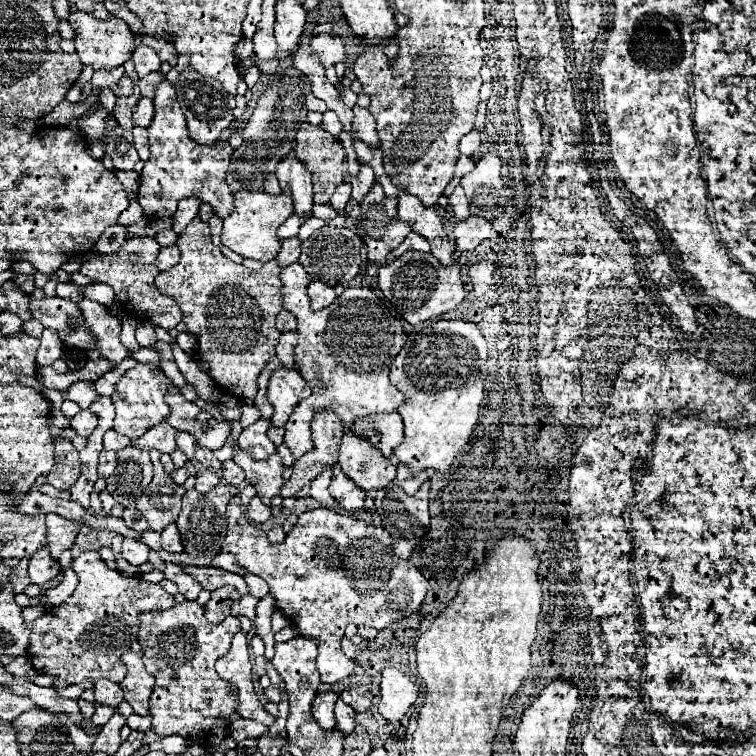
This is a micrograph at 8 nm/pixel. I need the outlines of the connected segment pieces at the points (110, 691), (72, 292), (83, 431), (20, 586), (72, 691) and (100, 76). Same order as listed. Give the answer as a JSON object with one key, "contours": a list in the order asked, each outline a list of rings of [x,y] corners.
{"contours":[[[[99,679],[95,683],[95,703],[97,705],[107,705],[107,707],[117,707],[123,701],[123,689],[109,681],[109,679]]],[[[69,281],[69,283],[59,283],[57,285],[57,297],[69,299],[73,303],[79,303],[79,299],[83,299],[83,293],[81,293],[79,285],[75,285],[73,281]]],[[[79,411],[73,419],[71,419],[71,427],[77,431],[77,435],[81,435],[81,437],[89,437],[93,431],[95,431],[95,427],[97,427],[97,415],[93,415],[91,411]]],[[[23,559],[17,567],[13,567],[13,571],[11,571],[11,575],[9,575],[9,581],[11,581],[15,593],[23,593],[25,587],[31,583],[29,577],[27,577],[27,565],[29,565],[29,561]]],[[[85,680],[81,682],[80,685],[73,684],[63,689],[56,689],[56,691],[62,697],[70,698],[70,699],[78,699],[85,689],[89,689],[93,687],[94,687],[94,682]]],[[[119,66],[111,70],[95,71],[91,79],[91,87],[93,89],[103,89],[103,87],[111,87],[113,83],[117,83],[124,75],[124,67]]]]}

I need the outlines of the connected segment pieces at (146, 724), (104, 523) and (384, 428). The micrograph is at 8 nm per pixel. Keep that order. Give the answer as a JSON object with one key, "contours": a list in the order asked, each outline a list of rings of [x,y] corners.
{"contours":[[[[131,715],[129,719],[127,719],[127,725],[131,727],[131,729],[135,729],[135,731],[147,731],[149,727],[151,727],[151,717],[147,715],[147,717],[139,717],[139,715]]],[[[107,515],[107,517],[101,517],[101,519],[99,519],[99,525],[101,525],[103,529],[115,531],[115,533],[119,533],[119,535],[123,535],[123,537],[141,539],[141,533],[137,533],[137,531],[131,531],[129,527],[125,527],[123,519],[117,519],[117,517],[111,517],[111,515]]],[[[375,413],[353,423],[353,431],[371,443],[385,455],[391,457],[393,449],[403,441],[403,419],[395,413]]]]}

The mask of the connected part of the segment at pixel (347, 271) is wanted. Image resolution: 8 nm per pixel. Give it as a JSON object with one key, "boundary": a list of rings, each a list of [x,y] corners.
{"boundary":[[[323,227],[323,229],[317,229],[307,241],[301,243],[299,263],[305,267],[311,279],[317,279],[335,287],[355,279],[355,275],[361,269],[361,249],[363,249],[363,241],[353,231],[339,229],[339,227]]]}

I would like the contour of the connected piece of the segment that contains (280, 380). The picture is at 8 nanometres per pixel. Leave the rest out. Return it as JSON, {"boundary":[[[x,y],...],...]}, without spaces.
{"boundary":[[[281,367],[271,375],[267,397],[269,403],[275,407],[275,413],[271,417],[273,427],[283,427],[293,413],[295,405],[311,395],[309,383],[295,371],[295,369],[285,369]]]}

